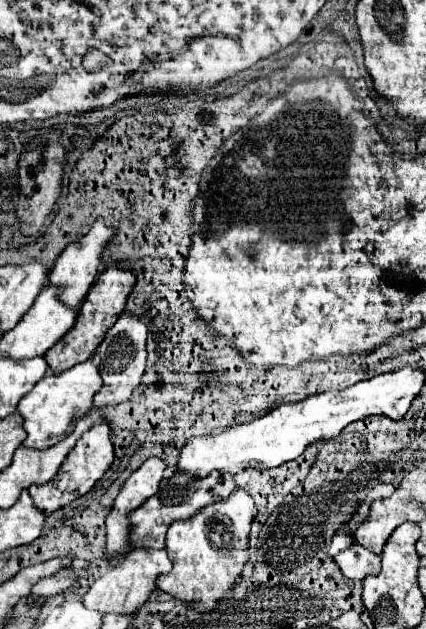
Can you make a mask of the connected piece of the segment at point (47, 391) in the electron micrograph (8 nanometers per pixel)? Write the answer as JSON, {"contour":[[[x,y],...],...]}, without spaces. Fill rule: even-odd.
{"contour":[[[91,360],[77,364],[63,374],[47,374],[43,380],[39,380],[33,390],[21,398],[17,414],[23,416],[23,428],[27,432],[27,438],[23,440],[21,446],[25,448],[35,448],[35,450],[45,450],[51,448],[53,444],[59,444],[73,428],[73,424],[93,408],[93,396],[101,390],[101,376],[99,370]]]}

